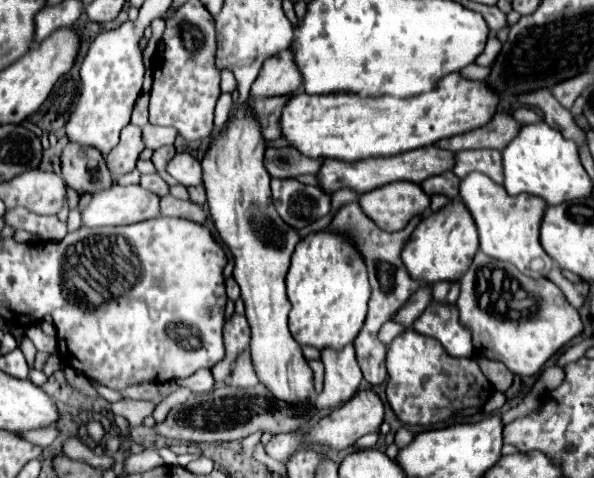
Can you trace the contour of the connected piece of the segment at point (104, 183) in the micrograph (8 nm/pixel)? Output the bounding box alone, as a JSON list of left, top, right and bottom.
[62,144,114,196]

